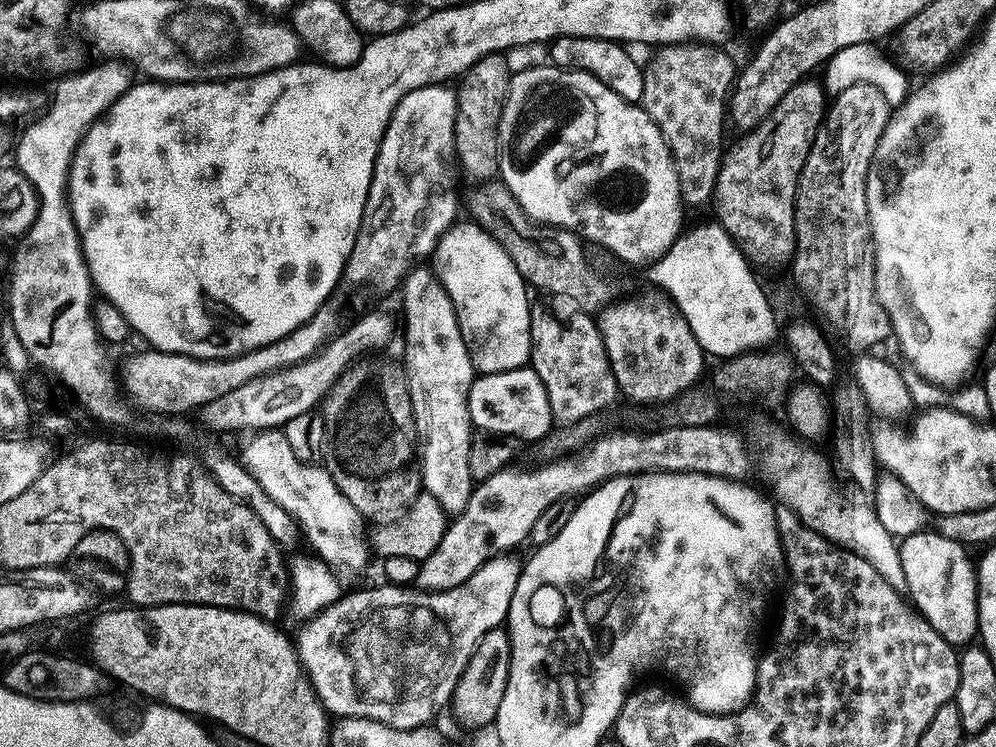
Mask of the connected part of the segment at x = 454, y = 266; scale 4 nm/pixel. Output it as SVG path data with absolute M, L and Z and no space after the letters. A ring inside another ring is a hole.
M471 223L462 224L449 228L436 245L434 271L452 299L473 369L480 374L498 374L523 368L532 358L534 308L528 305L529 285L510 254L489 232Z

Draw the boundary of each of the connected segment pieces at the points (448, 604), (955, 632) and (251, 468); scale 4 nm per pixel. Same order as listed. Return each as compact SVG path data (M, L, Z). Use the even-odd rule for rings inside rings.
M512 554L496 556L478 570L474 570L474 574L466 578L466 582L453 588L443 588L441 592L433 592L423 598L424 606L440 612L440 616L448 620L448 628L452 628L452 640L456 640L456 644L452 644L452 664L447 663L443 667L445 685L455 685L480 639L507 621L510 602L514 598L514 590L518 586L522 567L521 561L519 559L516 561L514 557Z
M923 530L912 536L903 537L899 545L902 568L900 576L912 595L915 611L919 613L930 627L941 636L947 644L953 646L968 646L978 636L978 572L968 561L965 545L957 540L942 537L936 530Z
M261 429L257 436L258 444L252 438L245 440L240 460L247 472L255 478L259 491L264 492L278 507L291 514L317 553L315 555L335 573L344 576L362 571L368 562L368 552L370 556L370 544L366 532L364 536L366 521L353 503L338 490L328 470L321 465L300 460L286 441L283 429Z

